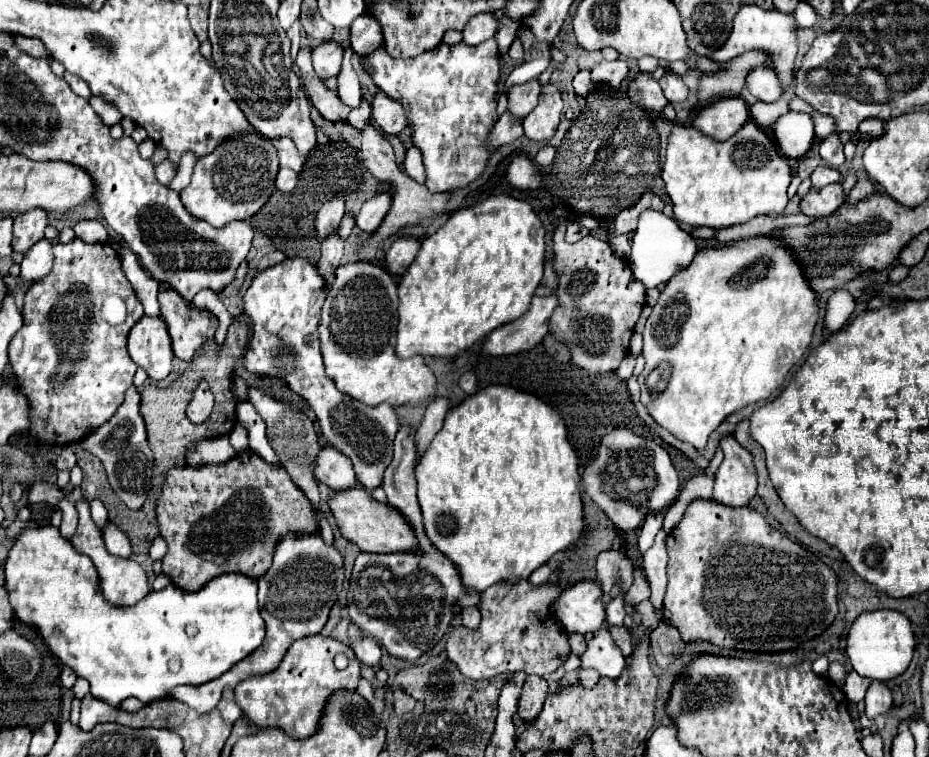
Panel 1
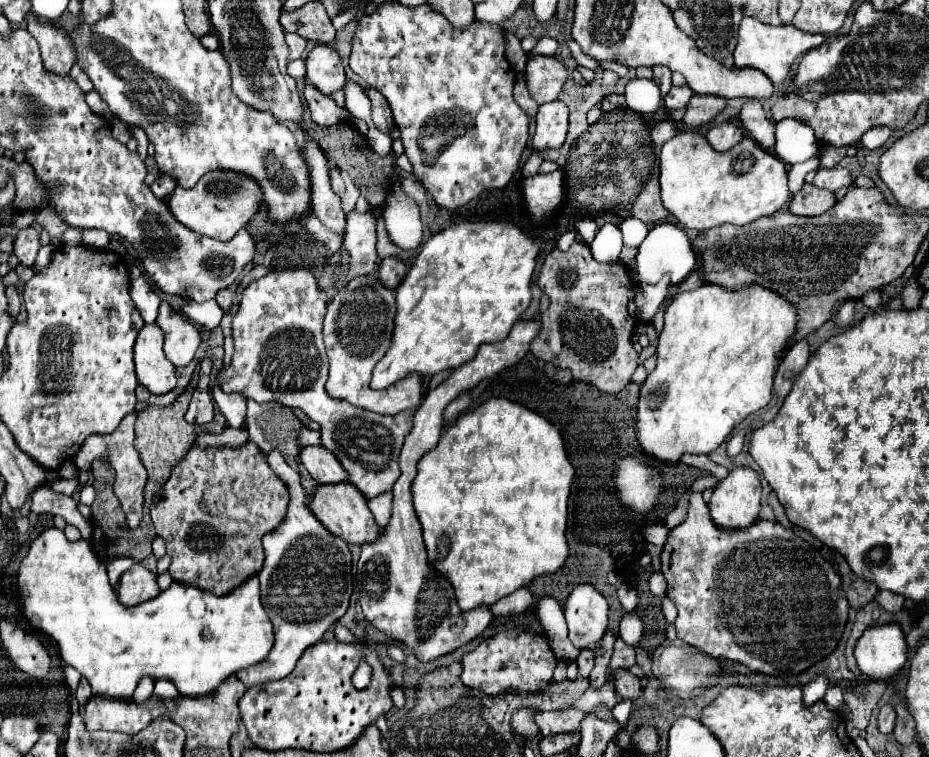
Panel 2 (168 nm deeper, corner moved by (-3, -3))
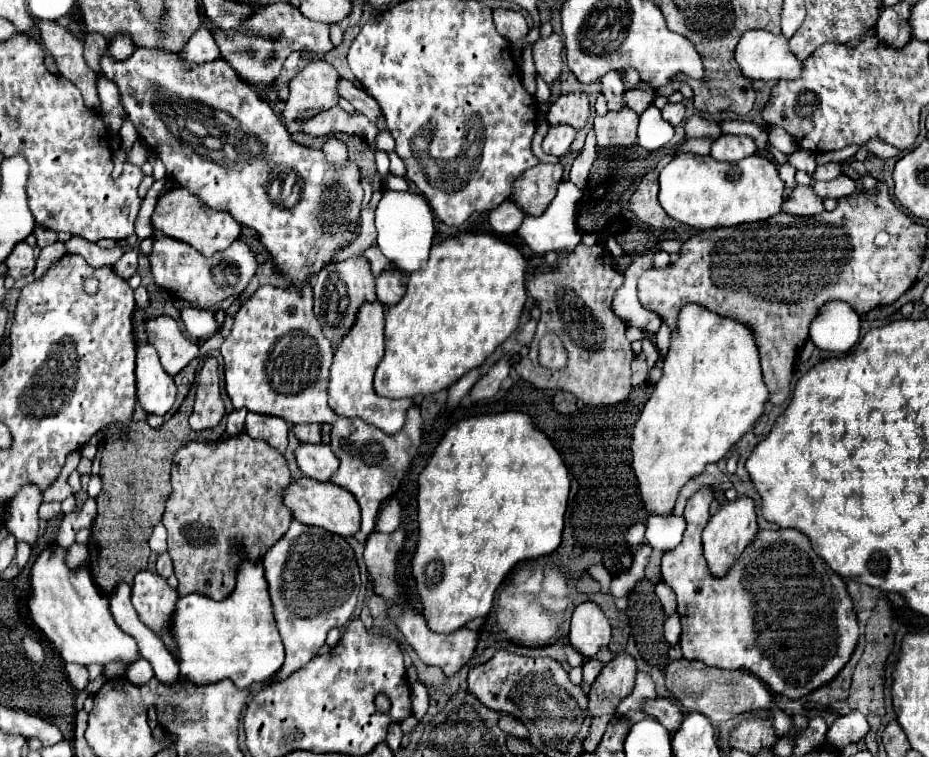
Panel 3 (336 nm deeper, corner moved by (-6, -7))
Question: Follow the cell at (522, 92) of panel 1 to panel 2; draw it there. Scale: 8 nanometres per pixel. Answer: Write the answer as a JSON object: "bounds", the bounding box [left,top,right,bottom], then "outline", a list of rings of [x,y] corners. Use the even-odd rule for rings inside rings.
{"bounds":[526,55,566,105],"outline":[[[536,55],[526,63],[526,87],[532,99],[542,105],[550,103],[558,97],[564,81],[566,81],[566,67],[548,55]]]}

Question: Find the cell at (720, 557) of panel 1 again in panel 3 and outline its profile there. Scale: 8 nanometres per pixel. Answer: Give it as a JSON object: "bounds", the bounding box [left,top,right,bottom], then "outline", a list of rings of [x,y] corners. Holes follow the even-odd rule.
{"bounds":[661,487,859,699],"outline":[[[701,487],[701,489],[697,489],[697,491],[689,497],[687,507],[685,507],[687,529],[685,529],[683,541],[681,541],[675,549],[671,549],[671,551],[665,553],[665,555],[663,555],[663,563],[661,563],[661,567],[663,567],[663,579],[665,579],[665,583],[675,591],[677,603],[679,603],[677,613],[679,613],[681,625],[683,625],[683,633],[681,633],[679,645],[681,645],[681,649],[683,649],[683,657],[685,657],[687,661],[701,661],[701,663],[705,663],[705,665],[709,665],[709,667],[749,671],[749,673],[757,675],[773,693],[785,695],[785,697],[789,697],[789,699],[801,699],[801,697],[805,697],[807,693],[811,693],[811,691],[815,691],[815,689],[819,689],[819,687],[831,683],[831,681],[839,675],[839,671],[845,667],[845,663],[851,659],[851,655],[853,655],[853,651],[855,651],[855,647],[857,647],[857,641],[859,641],[859,623],[857,623],[857,615],[855,615],[855,609],[853,609],[853,601],[851,601],[851,597],[849,597],[849,593],[847,593],[847,587],[845,587],[845,579],[843,579],[841,575],[837,575],[835,571],[831,571],[831,567],[827,567],[827,563],[825,563],[819,555],[815,555],[815,551],[811,549],[809,539],[807,539],[803,533],[795,531],[795,529],[759,531],[759,533],[755,535],[753,543],[751,543],[751,545],[745,549],[745,553],[741,555],[741,559],[731,567],[729,575],[725,575],[723,579],[713,579],[713,575],[703,567],[705,557],[703,557],[703,549],[701,549],[701,533],[703,533],[703,529],[705,529],[705,525],[707,525],[707,521],[709,521],[711,517],[709,509],[714,500],[714,495],[711,493],[713,493],[711,487]]]}

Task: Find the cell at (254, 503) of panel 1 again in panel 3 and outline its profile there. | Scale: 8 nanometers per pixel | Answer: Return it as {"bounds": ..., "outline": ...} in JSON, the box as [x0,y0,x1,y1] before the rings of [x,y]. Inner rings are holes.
{"bounds":[163,433,293,601],"outline":[[[241,433],[231,439],[219,441],[189,441],[179,447],[173,455],[171,465],[171,485],[173,493],[169,495],[167,509],[163,515],[163,525],[169,531],[169,557],[175,567],[175,575],[179,579],[179,595],[185,597],[189,593],[207,595],[215,601],[229,597],[235,589],[235,577],[239,567],[239,557],[233,553],[233,543],[249,553],[251,559],[261,559],[271,545],[289,529],[293,521],[291,511],[283,505],[283,489],[291,483],[291,473],[285,457],[267,447],[263,441],[249,439],[247,433]]]}

